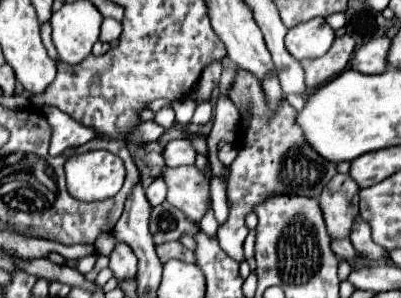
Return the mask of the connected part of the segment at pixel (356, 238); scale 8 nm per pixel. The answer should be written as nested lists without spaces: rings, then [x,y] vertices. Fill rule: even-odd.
[[[355,217],[355,225],[351,229],[351,243],[355,245],[355,249],[359,249],[365,257],[369,259],[383,259],[385,251],[375,245],[375,241],[371,241],[371,227],[367,225],[367,221],[363,221],[363,217]]]

